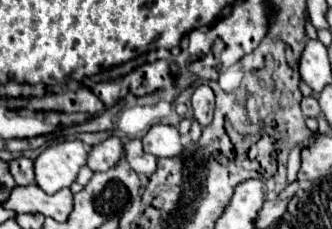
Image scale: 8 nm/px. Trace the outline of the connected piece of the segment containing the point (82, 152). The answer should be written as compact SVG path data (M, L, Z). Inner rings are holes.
M79 139L63 140L48 145L34 160L36 184L46 192L54 194L60 188L70 186L76 180L80 166L86 164L88 148Z

